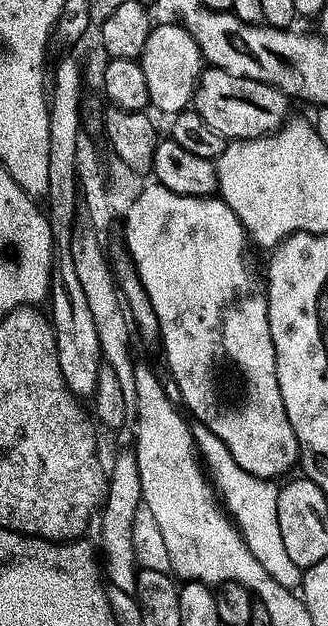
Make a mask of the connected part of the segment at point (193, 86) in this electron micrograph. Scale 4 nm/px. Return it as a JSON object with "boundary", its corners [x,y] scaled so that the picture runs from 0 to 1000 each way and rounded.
{"boundary":[[[561,38],[491,40],[470,45],[448,62],[448,75],[427,94],[436,120],[448,120],[448,145],[457,169],[491,181],[537,184],[561,181],[588,168],[588,155],[601,150],[601,131],[619,115],[619,93],[610,75],[576,58]]]}

